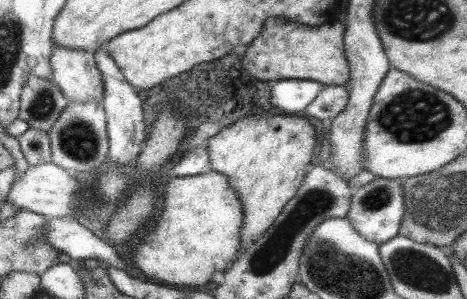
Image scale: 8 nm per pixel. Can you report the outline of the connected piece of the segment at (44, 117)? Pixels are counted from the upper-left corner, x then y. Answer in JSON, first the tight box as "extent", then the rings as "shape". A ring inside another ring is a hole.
{"extent":[18,76,69,133],"shape":[[[28,76],[19,97],[18,117],[28,124],[30,130],[48,133],[69,102],[50,79]]]}

